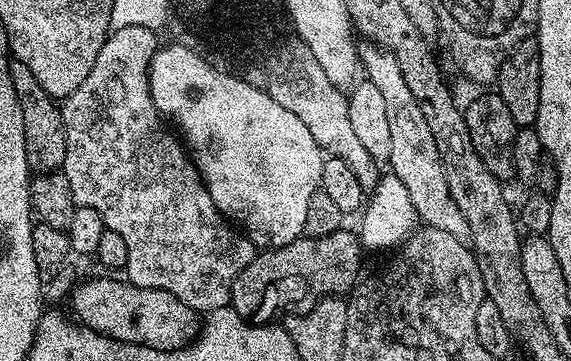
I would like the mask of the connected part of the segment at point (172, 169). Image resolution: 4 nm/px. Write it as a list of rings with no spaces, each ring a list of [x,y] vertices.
[[[126,26],[109,31],[108,39],[104,41],[102,50],[98,50],[98,58],[94,61],[94,67],[90,69],[90,74],[86,74],[82,86],[78,86],[78,90],[74,90],[74,94],[70,94],[67,100],[63,101],[66,158],[62,171],[66,182],[70,182],[70,194],[74,198],[76,206],[94,210],[102,218],[105,228],[114,230],[114,234],[122,234],[122,239],[126,241],[126,254],[128,255],[126,276],[131,283],[140,288],[164,290],[166,294],[172,294],[174,298],[186,302],[186,306],[190,306],[198,314],[207,314],[219,308],[229,307],[234,278],[238,278],[238,274],[242,274],[242,270],[246,270],[246,266],[250,266],[252,259],[258,255],[258,248],[244,235],[243,231],[233,227],[214,206],[214,202],[208,193],[208,187],[201,180],[200,171],[193,164],[192,157],[186,151],[185,145],[175,135],[172,137],[164,129],[165,121],[157,112],[156,103],[153,102],[148,89],[148,67],[158,47],[156,36],[157,33],[153,29],[143,28],[142,26]]]

